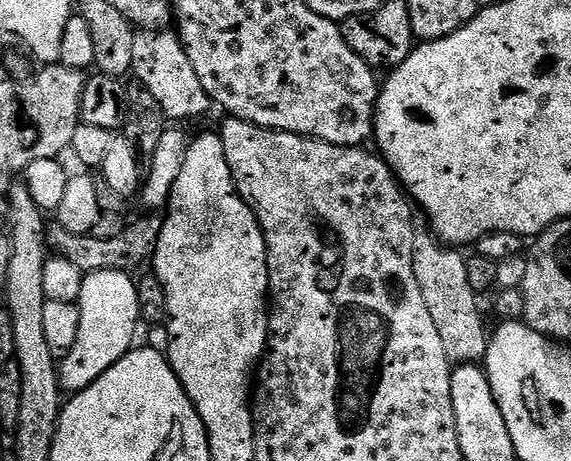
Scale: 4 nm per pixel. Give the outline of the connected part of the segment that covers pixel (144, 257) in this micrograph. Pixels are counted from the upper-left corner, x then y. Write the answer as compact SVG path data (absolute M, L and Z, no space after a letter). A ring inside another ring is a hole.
M137 219L130 222L123 229L123 233L115 237L95 237L94 235L76 235L67 233L60 225L53 225L47 231L47 243L53 247L58 256L69 259L73 265L83 273L99 270L117 270L128 273L135 272L136 267L141 267L150 262L153 257L153 250L157 247L159 233L161 232L162 220L158 219Z

